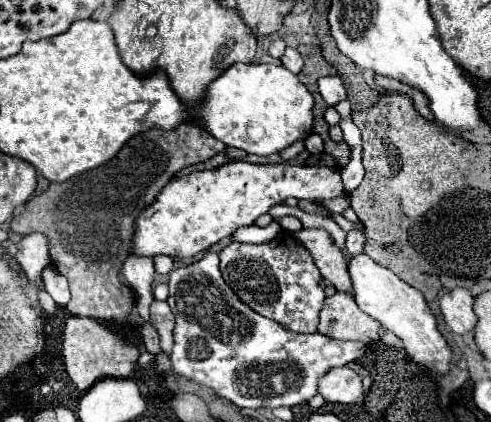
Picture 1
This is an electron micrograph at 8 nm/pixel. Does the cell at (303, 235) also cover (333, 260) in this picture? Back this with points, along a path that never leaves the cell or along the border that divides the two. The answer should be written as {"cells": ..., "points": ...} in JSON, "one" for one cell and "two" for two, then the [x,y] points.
{"cells":"one","points":[[319,236]]}

